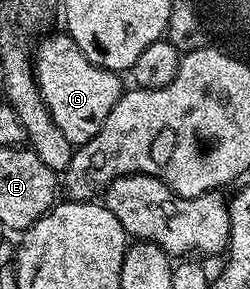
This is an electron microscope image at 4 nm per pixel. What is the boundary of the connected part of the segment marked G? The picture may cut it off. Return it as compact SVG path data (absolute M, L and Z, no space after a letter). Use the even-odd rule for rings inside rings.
M66 32L52 34L40 42L40 47L34 50L34 69L36 72L36 86L44 98L46 108L62 128L62 136L70 140L73 148L84 146L94 136L100 134L102 124L106 124L106 116L118 104L120 95L124 93L125 83L120 83L121 75L115 70L107 70L96 66L74 44L74 40Z

